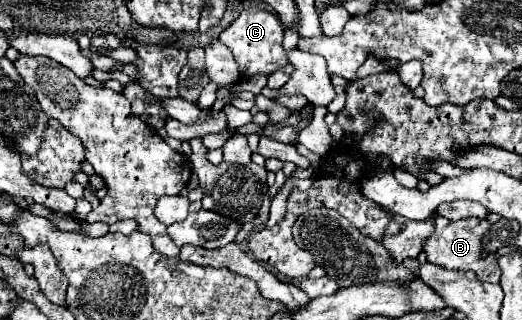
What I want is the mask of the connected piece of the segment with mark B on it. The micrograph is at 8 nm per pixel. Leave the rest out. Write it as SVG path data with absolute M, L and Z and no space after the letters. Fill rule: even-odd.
M436 217L436 233L426 241L424 253L428 255L428 261L434 265L440 265L444 269L462 269L462 271L474 271L482 281L498 283L500 281L500 267L496 251L484 255L482 239L490 233L492 223L486 219L460 219L450 221L444 217Z

